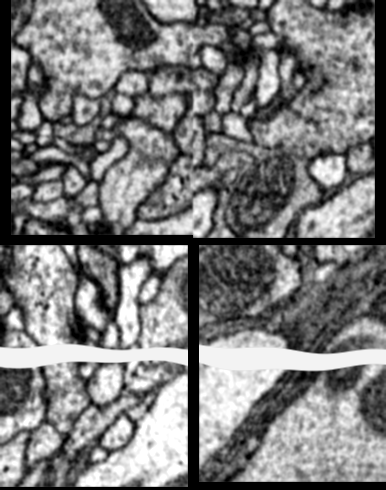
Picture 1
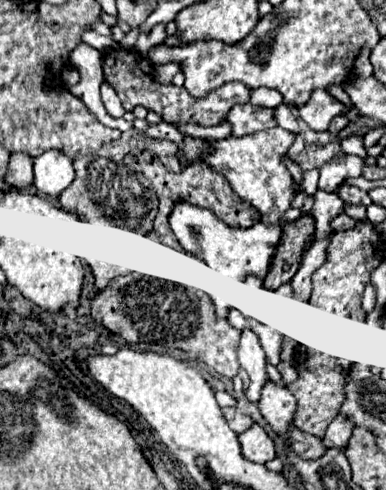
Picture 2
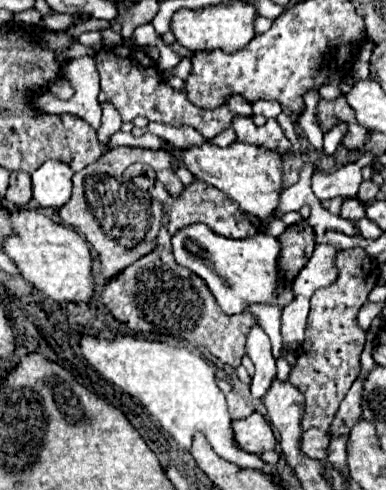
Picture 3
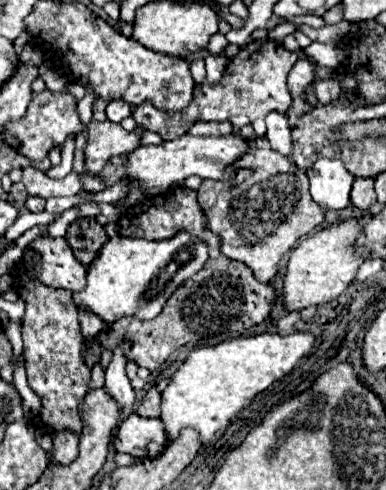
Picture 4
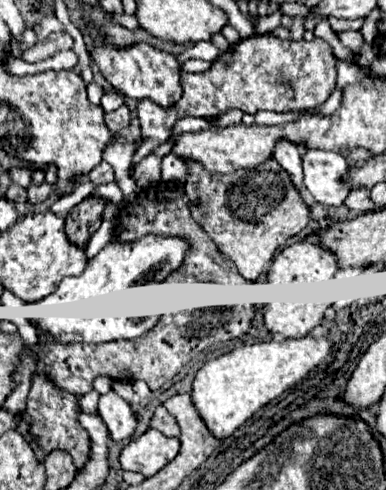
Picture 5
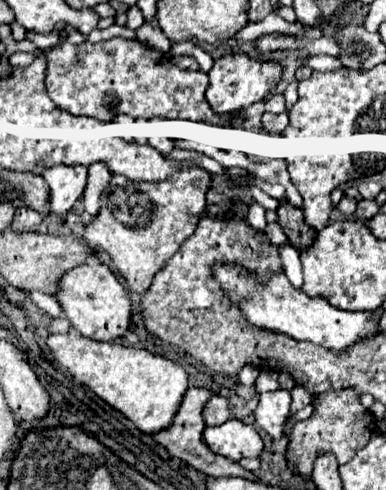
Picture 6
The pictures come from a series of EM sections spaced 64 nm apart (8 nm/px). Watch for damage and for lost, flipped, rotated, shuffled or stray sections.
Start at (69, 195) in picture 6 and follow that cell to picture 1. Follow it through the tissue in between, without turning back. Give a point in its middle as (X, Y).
(329, 169)

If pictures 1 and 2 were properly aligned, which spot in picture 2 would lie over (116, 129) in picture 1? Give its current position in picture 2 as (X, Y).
(280, 138)

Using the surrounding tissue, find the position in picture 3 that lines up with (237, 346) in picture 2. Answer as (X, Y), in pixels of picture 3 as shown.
(240, 334)

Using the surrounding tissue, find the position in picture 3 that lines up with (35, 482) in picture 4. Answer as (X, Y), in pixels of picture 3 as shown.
(350, 482)

